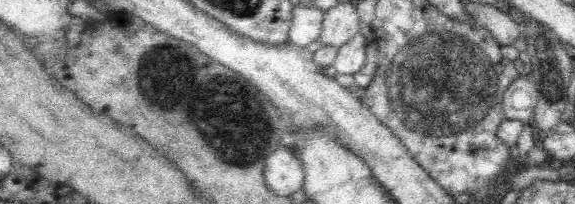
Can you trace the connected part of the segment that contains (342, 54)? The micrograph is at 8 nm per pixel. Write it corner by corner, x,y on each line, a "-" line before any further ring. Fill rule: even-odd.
357,32
349,41
338,47
332,66
340,75
353,76
358,73
366,60
367,43
363,33

